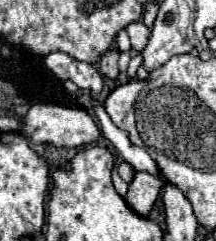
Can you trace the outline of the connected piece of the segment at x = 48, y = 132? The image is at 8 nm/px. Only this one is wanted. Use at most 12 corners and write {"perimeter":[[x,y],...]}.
{"perimeter":[[33,104],[19,132],[35,144],[83,148],[101,138],[83,108]]}

